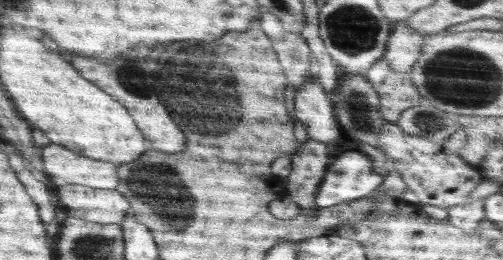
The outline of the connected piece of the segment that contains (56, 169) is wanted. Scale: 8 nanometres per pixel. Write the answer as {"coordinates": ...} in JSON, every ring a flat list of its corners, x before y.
{"coordinates":[[55,143,46,145,42,155,43,169,53,177,61,177,61,183,85,185,96,190,115,190,119,183,117,164,83,157]]}

